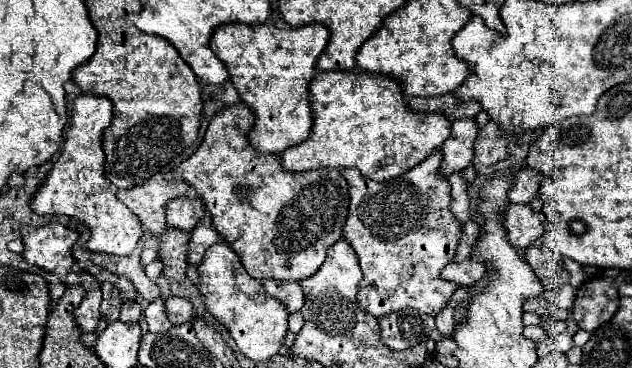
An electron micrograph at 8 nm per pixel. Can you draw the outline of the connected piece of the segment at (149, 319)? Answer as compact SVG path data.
M154 299L146 309L144 309L144 315L146 315L146 323L148 323L148 329L152 333L160 333L160 331L168 331L172 327L172 323L166 319L166 313L164 313L164 299Z

